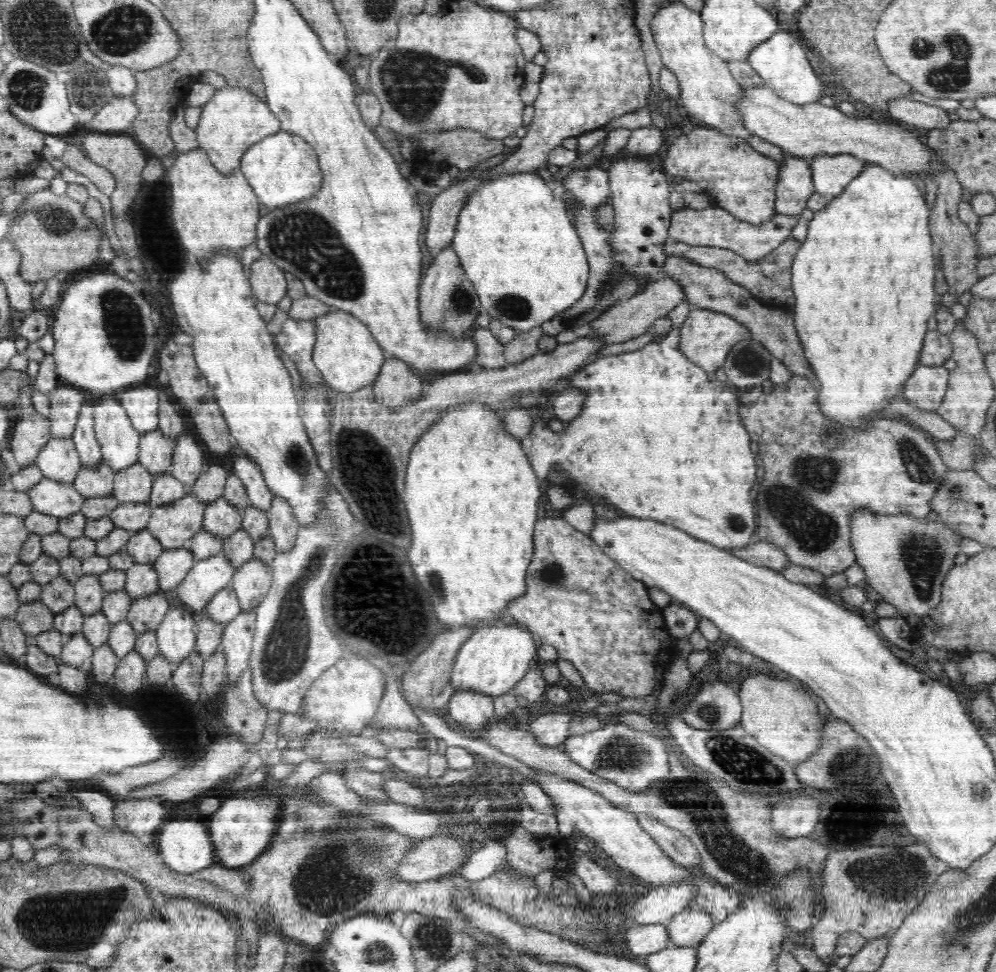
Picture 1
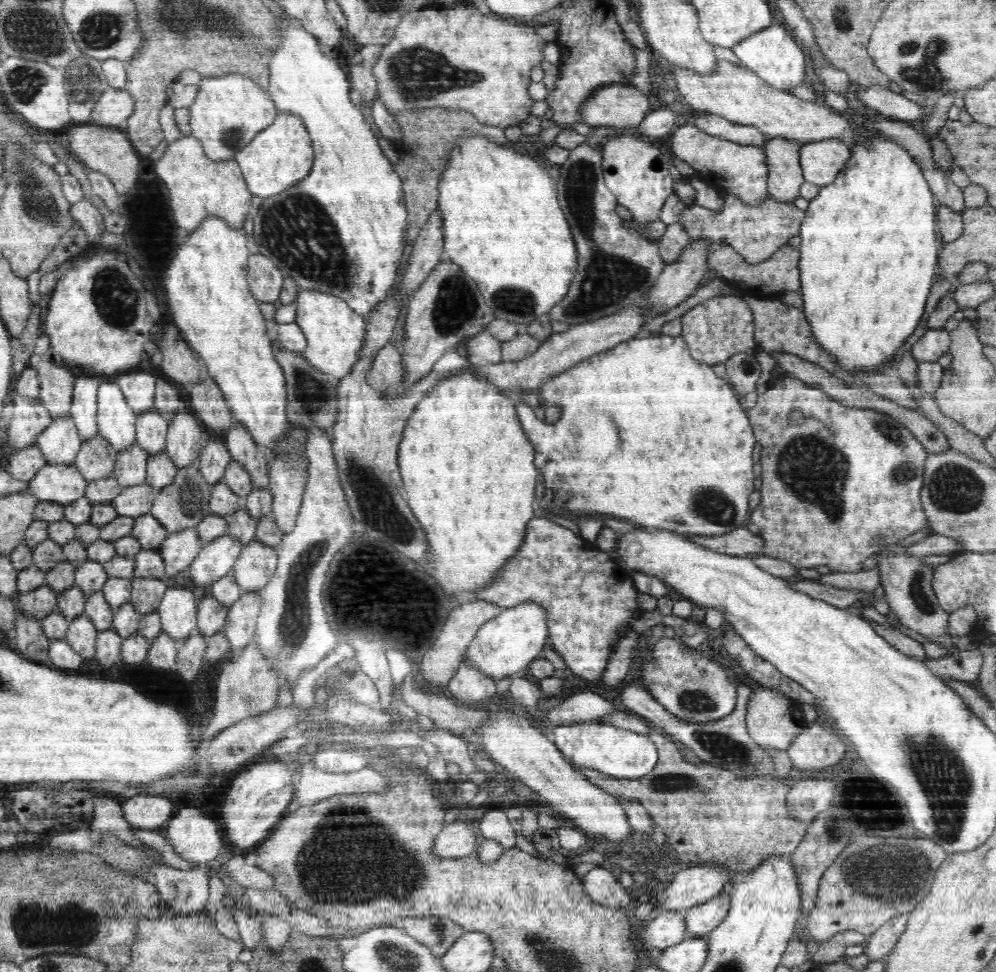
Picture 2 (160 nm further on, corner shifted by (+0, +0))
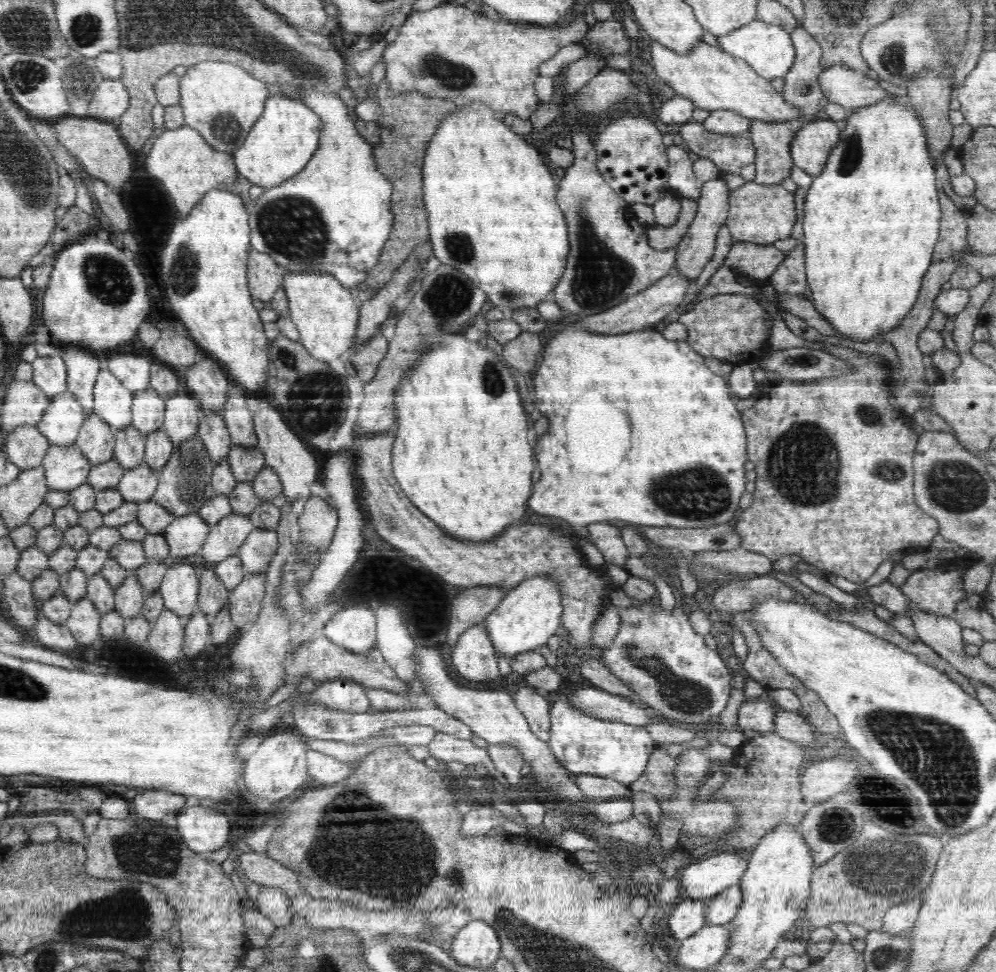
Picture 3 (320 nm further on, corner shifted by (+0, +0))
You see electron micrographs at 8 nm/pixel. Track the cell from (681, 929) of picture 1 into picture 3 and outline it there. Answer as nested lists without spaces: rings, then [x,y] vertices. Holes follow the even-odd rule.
[[[739,884],[725,888],[720,894],[706,901],[706,924],[726,925],[732,921],[741,903]]]

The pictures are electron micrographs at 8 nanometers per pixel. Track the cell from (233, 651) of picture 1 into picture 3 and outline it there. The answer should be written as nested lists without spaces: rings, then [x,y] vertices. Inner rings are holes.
[[[246,574],[241,584],[230,592],[228,606],[237,630],[244,630],[245,624],[254,622],[260,614],[266,596],[266,574]]]

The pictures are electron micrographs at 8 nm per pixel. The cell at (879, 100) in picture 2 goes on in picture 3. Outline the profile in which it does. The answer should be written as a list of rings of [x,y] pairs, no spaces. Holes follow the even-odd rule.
[[[846,67],[822,69],[818,83],[828,103],[838,104],[848,110],[873,107],[892,96],[876,80]]]

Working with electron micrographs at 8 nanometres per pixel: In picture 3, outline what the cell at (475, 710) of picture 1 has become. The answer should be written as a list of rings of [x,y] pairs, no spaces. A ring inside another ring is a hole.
[[[480,621],[459,636],[452,650],[452,666],[470,682],[490,682],[501,676],[498,659]]]

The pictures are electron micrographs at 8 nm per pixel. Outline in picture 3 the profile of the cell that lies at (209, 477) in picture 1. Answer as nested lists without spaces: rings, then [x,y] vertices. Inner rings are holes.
[[[205,414],[197,428],[196,436],[200,437],[200,441],[204,443],[204,447],[206,447],[206,451],[208,451],[214,464],[226,459],[230,447],[233,445],[223,414]]]

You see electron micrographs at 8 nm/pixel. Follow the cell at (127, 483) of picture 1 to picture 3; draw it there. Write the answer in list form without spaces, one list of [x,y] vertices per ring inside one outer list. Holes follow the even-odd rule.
[[[129,424],[126,430],[114,432],[114,435],[113,457],[124,467],[124,470],[130,470],[145,462],[145,436],[133,424]]]

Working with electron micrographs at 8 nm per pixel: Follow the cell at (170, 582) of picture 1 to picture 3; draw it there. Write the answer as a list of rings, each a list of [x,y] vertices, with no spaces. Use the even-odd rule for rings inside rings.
[[[198,513],[176,517],[164,532],[169,556],[176,562],[196,560],[209,532],[210,526]]]

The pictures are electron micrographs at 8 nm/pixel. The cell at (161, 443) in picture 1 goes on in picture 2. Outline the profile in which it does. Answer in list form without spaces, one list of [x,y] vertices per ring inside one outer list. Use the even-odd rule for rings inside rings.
[[[152,407],[150,412],[137,416],[136,443],[148,456],[165,450],[168,425],[169,422],[156,411],[155,407]]]

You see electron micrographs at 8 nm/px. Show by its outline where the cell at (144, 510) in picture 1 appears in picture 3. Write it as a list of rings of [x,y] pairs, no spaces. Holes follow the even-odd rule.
[[[142,463],[124,471],[117,489],[124,501],[138,504],[151,499],[157,486],[157,472],[146,463]]]

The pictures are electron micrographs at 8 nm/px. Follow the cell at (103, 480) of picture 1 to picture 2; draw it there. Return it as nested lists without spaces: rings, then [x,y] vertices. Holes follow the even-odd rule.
[[[99,434],[94,440],[81,444],[74,461],[75,470],[87,483],[109,478],[115,469],[117,453]]]

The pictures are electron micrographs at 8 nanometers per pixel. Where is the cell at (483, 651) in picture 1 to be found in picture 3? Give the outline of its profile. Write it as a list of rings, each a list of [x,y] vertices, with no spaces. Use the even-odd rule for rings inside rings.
[[[538,576],[528,582],[522,582],[521,586],[510,591],[500,604],[489,612],[484,620],[486,625],[487,640],[495,652],[495,656],[510,657],[511,661],[526,652],[538,650],[543,644],[547,644],[548,638],[557,634],[560,618],[563,614],[562,597],[547,576]]]

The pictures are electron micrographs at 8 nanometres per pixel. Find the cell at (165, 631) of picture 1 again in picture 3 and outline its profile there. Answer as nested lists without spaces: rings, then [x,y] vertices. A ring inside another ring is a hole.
[[[196,560],[178,561],[164,575],[159,592],[166,610],[186,621],[198,611],[199,570]]]

